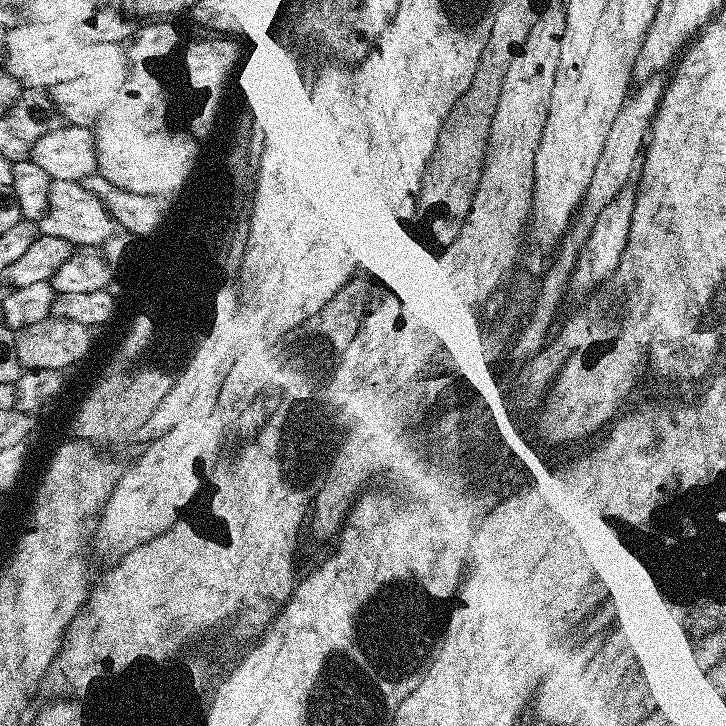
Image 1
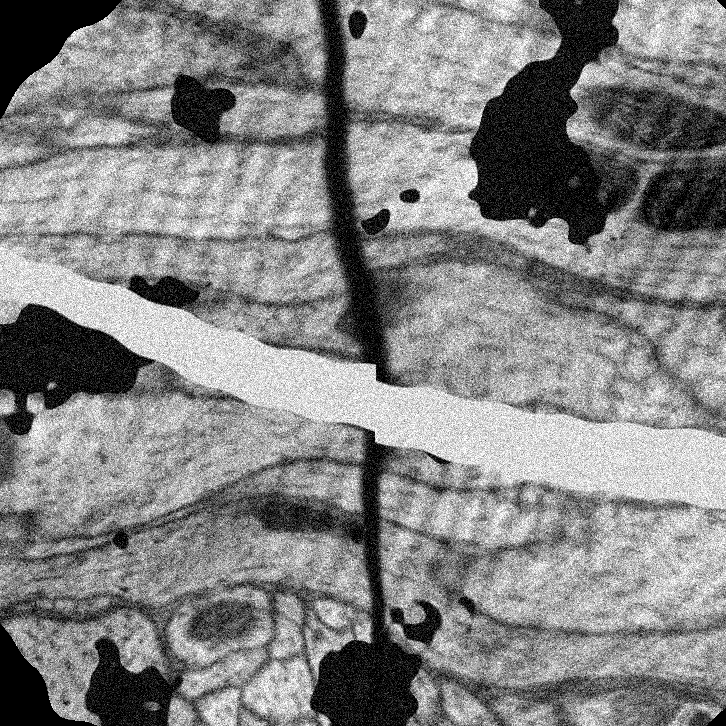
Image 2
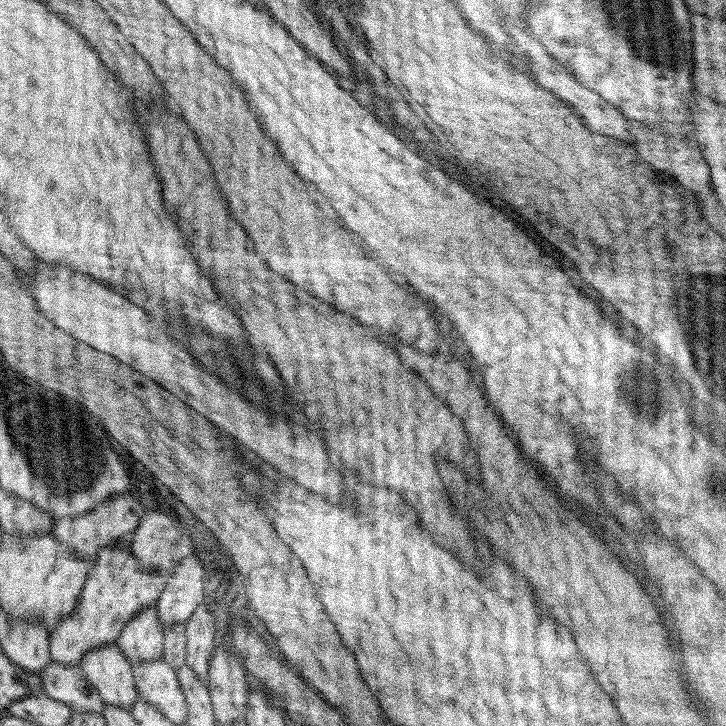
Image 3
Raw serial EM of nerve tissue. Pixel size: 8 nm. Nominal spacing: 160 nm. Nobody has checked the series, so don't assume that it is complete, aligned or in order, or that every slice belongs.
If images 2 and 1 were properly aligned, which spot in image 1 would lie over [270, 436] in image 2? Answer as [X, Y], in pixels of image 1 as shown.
[304, 261]

